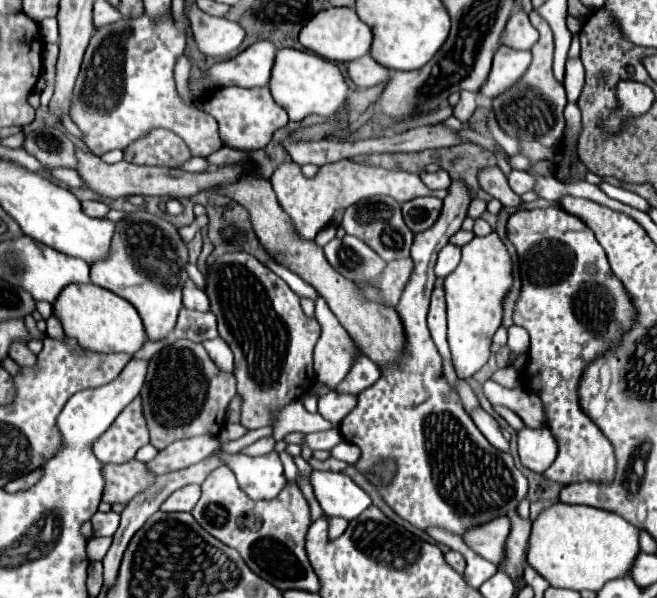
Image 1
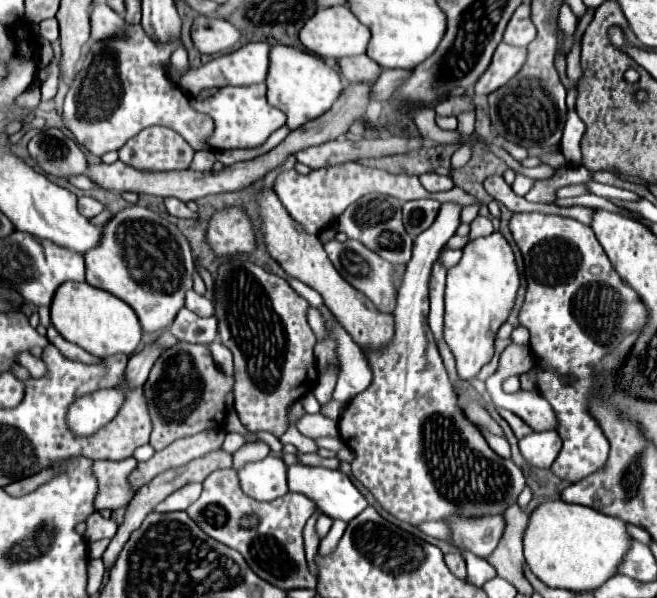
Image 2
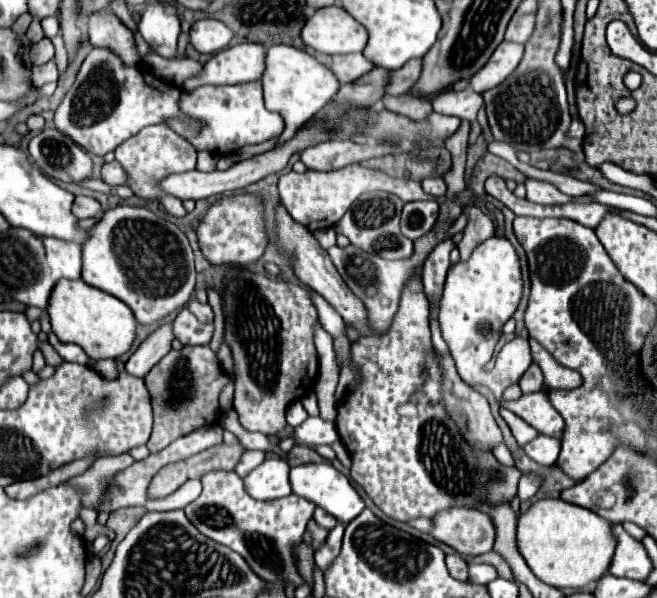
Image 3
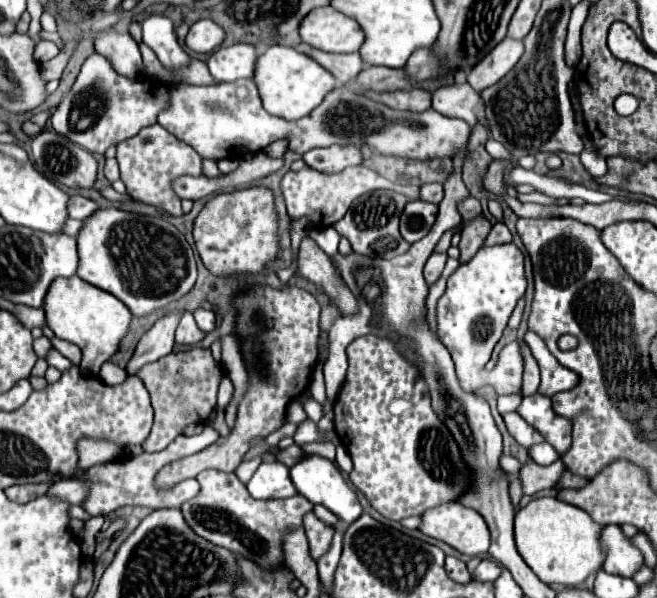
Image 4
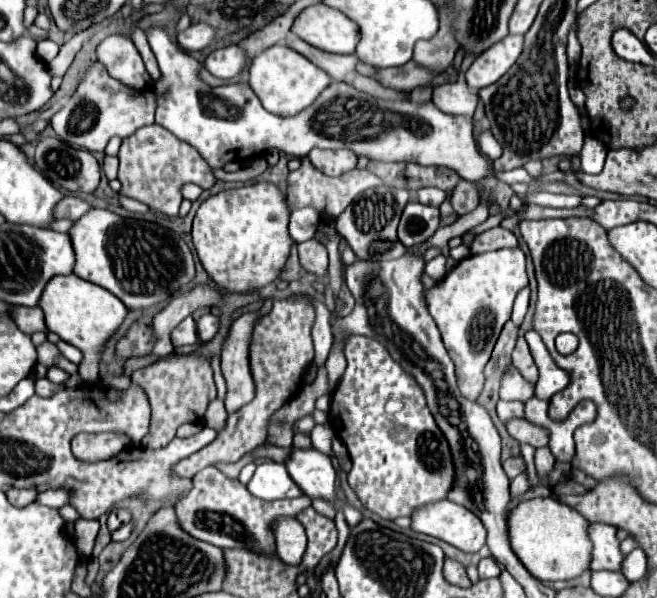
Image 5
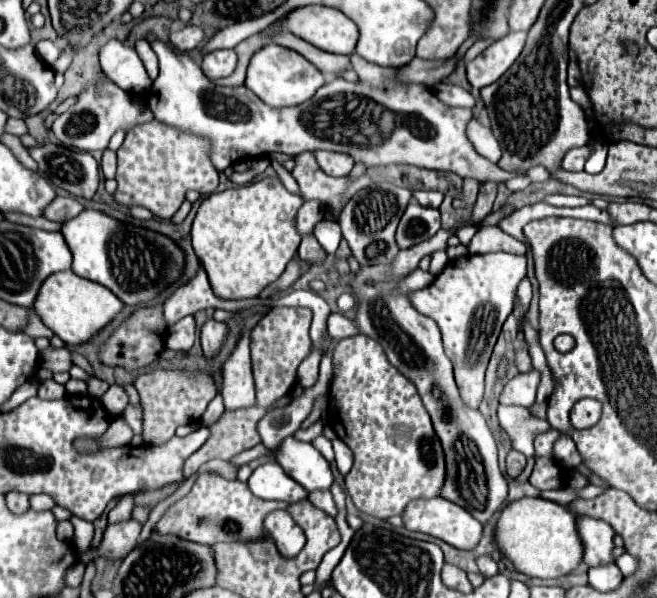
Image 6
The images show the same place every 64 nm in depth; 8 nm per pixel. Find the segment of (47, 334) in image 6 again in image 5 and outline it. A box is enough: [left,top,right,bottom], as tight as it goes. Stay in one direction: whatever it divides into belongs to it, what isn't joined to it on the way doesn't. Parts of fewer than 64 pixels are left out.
[11,306,48,334]

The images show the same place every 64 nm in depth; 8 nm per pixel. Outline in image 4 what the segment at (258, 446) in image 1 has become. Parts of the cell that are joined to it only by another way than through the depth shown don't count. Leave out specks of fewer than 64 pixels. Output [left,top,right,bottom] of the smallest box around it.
[236,458,260,482]

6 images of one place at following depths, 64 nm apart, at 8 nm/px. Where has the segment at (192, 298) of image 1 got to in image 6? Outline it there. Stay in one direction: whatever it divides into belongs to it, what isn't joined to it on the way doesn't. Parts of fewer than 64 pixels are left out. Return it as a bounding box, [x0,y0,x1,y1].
[200,320,228,358]

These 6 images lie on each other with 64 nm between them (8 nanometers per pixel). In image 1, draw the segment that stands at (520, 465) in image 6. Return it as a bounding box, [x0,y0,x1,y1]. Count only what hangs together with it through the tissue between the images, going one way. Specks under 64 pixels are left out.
[472,408,508,452]

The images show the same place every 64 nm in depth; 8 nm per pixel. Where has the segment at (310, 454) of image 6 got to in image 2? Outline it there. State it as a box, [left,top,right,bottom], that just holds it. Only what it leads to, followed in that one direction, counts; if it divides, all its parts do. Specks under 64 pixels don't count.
[288,464,366,522]

